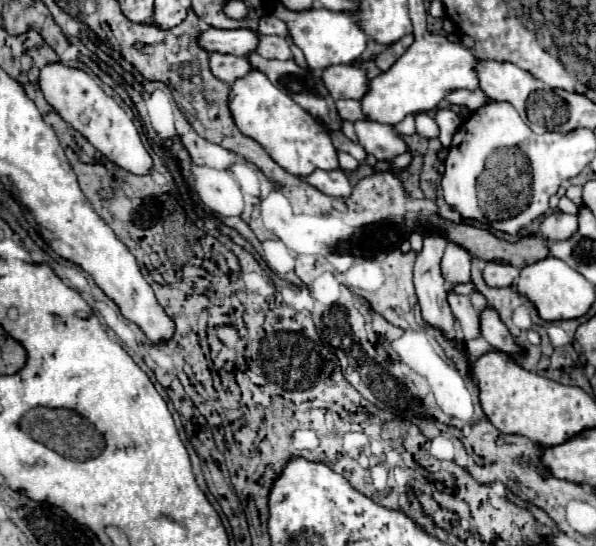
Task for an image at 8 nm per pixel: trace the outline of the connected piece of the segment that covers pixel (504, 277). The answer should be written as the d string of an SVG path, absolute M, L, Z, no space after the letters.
M486 262L484 280L488 286L512 286L520 276L520 268L504 262Z

